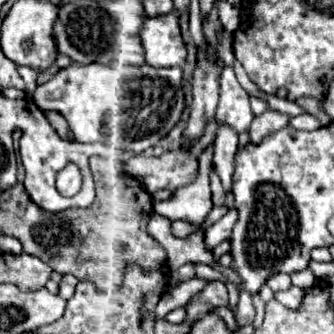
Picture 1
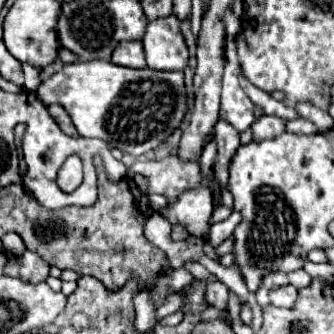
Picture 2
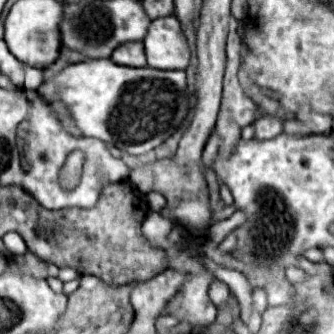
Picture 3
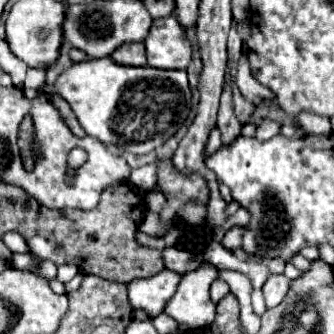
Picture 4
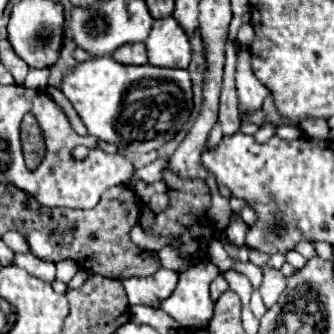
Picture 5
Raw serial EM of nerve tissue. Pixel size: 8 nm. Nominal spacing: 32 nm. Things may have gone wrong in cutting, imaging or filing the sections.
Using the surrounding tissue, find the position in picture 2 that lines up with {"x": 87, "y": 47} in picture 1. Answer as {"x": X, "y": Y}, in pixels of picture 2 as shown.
{"x": 88, "y": 43}

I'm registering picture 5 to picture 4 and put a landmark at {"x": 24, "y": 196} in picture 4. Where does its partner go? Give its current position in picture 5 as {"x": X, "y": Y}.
{"x": 24, "y": 196}

